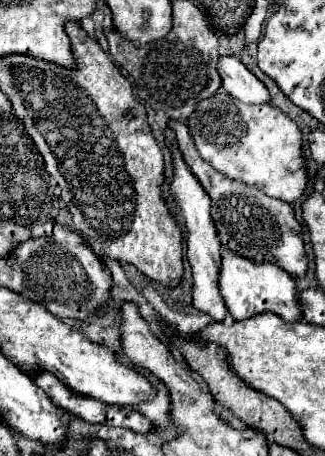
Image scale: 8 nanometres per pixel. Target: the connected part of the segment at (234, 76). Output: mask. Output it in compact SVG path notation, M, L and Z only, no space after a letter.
M221 55L217 73L221 73L225 91L235 99L241 99L243 103L269 103L267 87L235 55Z

